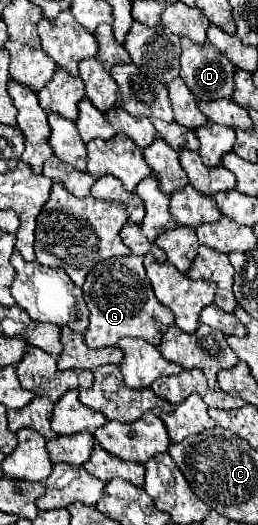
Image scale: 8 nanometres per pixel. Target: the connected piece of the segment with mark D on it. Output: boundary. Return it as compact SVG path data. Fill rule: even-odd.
M181 37L181 79L187 83L191 93L197 99L229 99L233 93L233 63L213 45L193 43L187 37Z

